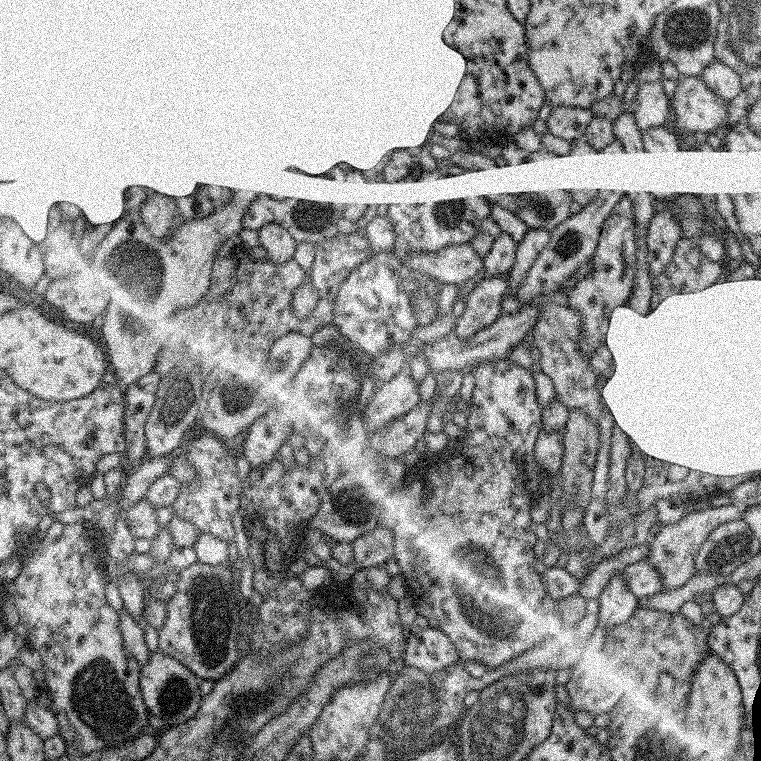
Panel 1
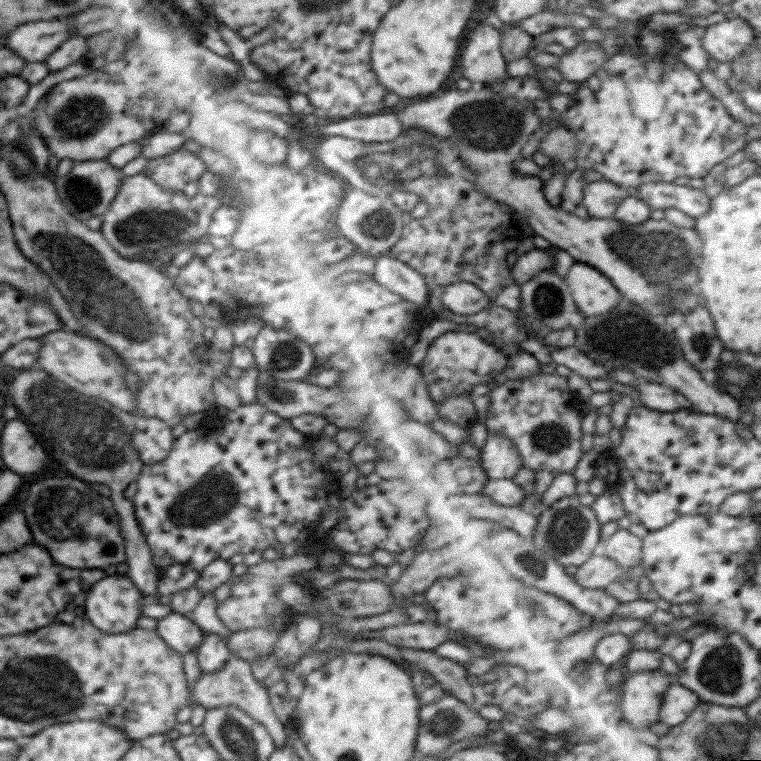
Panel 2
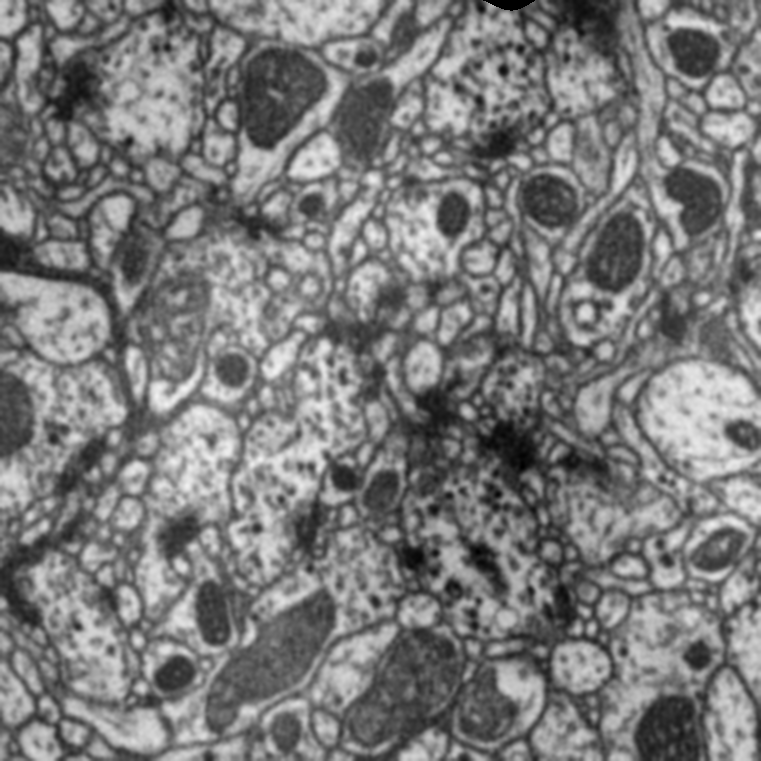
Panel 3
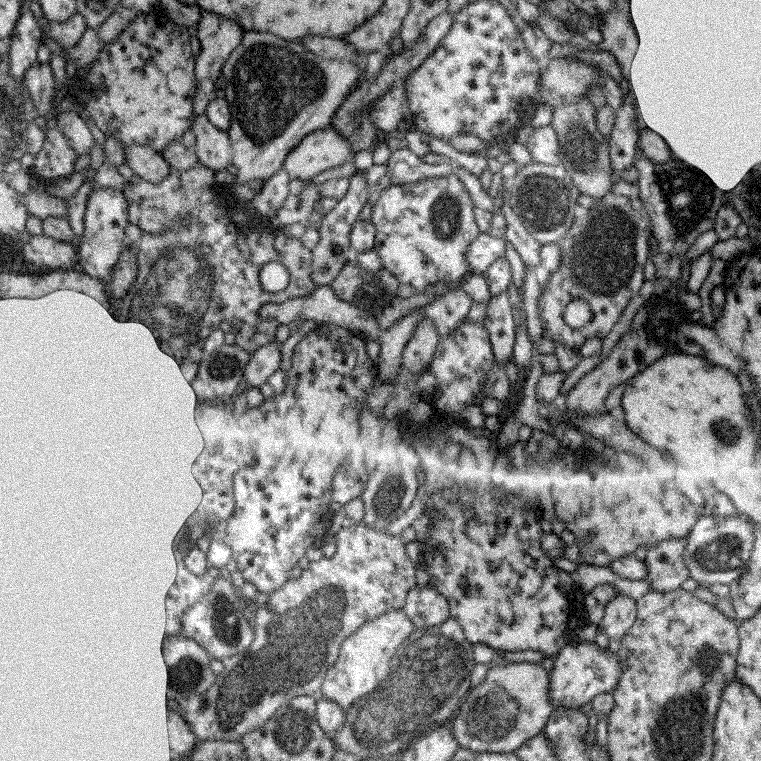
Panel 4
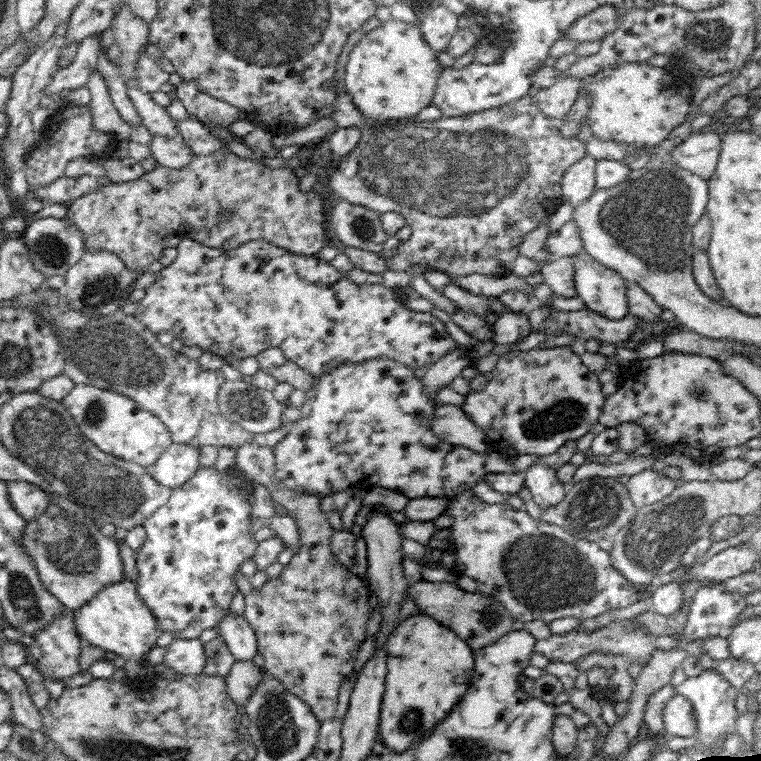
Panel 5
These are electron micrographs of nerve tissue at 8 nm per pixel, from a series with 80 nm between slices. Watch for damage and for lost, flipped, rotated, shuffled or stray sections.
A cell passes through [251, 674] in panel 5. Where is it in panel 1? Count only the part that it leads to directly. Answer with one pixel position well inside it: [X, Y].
[674, 550]

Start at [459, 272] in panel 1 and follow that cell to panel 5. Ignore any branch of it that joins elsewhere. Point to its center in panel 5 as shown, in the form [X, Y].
[547, 491]

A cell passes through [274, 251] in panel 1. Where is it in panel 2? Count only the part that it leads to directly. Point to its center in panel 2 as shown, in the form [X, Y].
[532, 263]

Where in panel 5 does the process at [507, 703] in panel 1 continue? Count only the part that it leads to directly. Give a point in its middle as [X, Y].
[73, 561]

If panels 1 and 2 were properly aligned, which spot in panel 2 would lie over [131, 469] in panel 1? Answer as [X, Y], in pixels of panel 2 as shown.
[292, 122]

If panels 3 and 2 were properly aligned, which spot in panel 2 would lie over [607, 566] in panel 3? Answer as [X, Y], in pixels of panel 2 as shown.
[211, 623]

